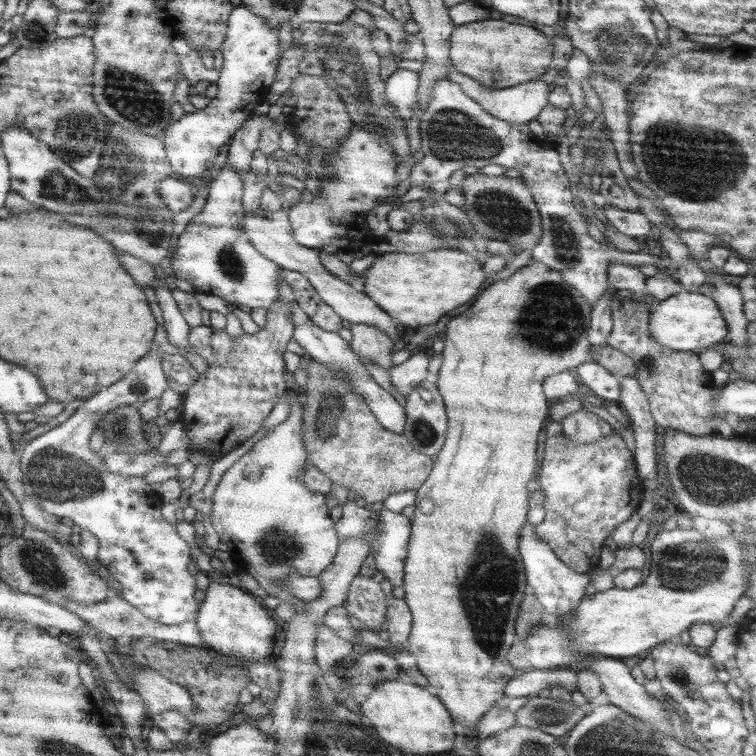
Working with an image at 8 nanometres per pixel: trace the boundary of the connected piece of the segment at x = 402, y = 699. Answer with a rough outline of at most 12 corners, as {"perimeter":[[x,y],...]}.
{"perimeter":[[383,679],[358,705],[405,754],[450,750],[449,712],[430,690]]}

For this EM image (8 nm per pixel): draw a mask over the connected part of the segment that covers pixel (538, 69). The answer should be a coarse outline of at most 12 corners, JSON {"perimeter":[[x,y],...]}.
{"perimeter":[[503,20],[453,27],[457,72],[499,90],[539,78],[551,44]]}

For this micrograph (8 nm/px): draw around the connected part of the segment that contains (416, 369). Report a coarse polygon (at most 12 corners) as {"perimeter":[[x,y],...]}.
{"perimeter":[[411,353],[388,370],[389,384],[404,398],[429,378],[427,354]]}

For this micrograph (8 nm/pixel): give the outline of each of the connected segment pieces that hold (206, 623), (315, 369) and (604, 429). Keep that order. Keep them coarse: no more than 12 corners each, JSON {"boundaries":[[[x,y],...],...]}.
{"boundaries":[[[209,583],[195,620],[203,644],[266,659],[278,633],[262,602]],[[305,357],[305,460],[367,504],[415,491],[432,457]],[[581,410],[560,421],[563,436],[589,444],[613,429]]]}

